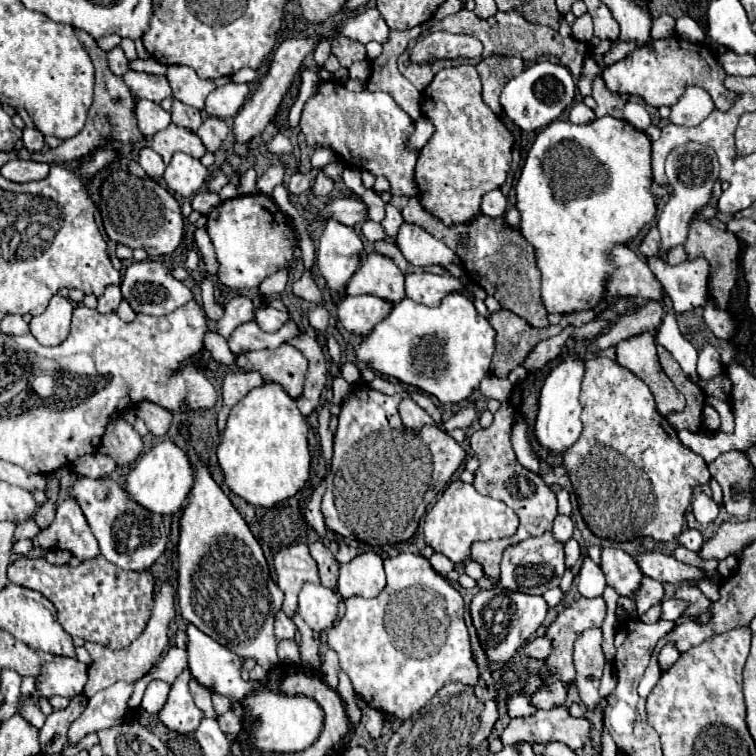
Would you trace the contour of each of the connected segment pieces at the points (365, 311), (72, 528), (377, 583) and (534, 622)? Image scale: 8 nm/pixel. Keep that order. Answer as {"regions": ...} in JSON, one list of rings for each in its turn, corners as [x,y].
{"regions":[[[[347,296],[339,304],[339,322],[345,332],[351,336],[369,336],[371,328],[379,324],[379,320],[387,318],[391,312],[391,304],[377,296]]],[[[65,498],[57,504],[53,524],[33,538],[35,546],[69,550],[79,560],[91,560],[99,554],[99,544],[75,498]]],[[[367,550],[359,556],[355,556],[349,564],[341,566],[337,592],[343,600],[351,596],[363,596],[363,598],[375,598],[385,588],[385,572],[383,572],[383,560]]],[[[503,586],[491,590],[481,590],[471,602],[473,626],[477,630],[479,642],[491,662],[509,662],[515,652],[525,646],[527,638],[543,624],[549,606],[543,596],[529,596],[523,592],[511,592]]]]}

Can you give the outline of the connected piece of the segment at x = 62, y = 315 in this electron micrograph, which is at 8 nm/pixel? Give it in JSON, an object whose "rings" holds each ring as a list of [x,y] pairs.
{"rings":[[[53,296],[47,310],[39,316],[33,316],[29,322],[31,334],[43,346],[57,346],[69,336],[73,304],[63,296]]]}

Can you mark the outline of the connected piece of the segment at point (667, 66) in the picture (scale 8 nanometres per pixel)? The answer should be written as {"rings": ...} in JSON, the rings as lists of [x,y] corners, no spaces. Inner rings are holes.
{"rings":[[[671,36],[667,40],[653,40],[651,46],[635,48],[627,54],[627,58],[611,64],[603,72],[603,82],[607,84],[607,90],[617,94],[629,94],[639,96],[647,106],[661,108],[661,106],[673,106],[679,102],[679,96],[683,96],[685,88],[695,84],[707,90],[717,106],[717,110],[727,112],[731,104],[737,100],[737,92],[731,92],[723,86],[723,78],[727,76],[721,64],[717,62],[715,54],[711,52],[709,60],[705,60],[701,52],[701,44],[687,42],[679,36]]]}

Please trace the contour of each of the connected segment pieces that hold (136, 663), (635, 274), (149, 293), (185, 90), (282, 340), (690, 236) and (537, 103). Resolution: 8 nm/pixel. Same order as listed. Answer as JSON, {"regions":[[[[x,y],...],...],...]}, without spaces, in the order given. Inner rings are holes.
{"regions":[[[[163,582],[159,584],[159,590],[155,592],[155,604],[153,604],[153,612],[151,612],[151,620],[147,624],[147,628],[143,630],[143,634],[129,646],[129,648],[123,648],[123,650],[109,650],[101,644],[95,644],[95,642],[85,642],[85,650],[89,652],[91,656],[91,664],[89,664],[89,680],[83,688],[83,694],[87,698],[91,698],[95,692],[99,690],[105,690],[109,688],[111,684],[123,680],[123,682],[131,682],[135,684],[139,678],[143,678],[145,674],[151,672],[151,668],[161,660],[167,644],[169,644],[169,626],[173,624],[173,618],[175,618],[175,610],[173,610],[173,586],[169,582]]],[[[615,246],[611,248],[611,258],[615,264],[613,274],[605,284],[605,298],[665,298],[661,282],[655,278],[645,260],[641,260],[631,248]]],[[[159,260],[133,262],[131,266],[127,266],[121,282],[121,294],[123,300],[127,300],[137,314],[149,314],[149,316],[165,316],[167,312],[173,312],[173,308],[179,308],[185,302],[193,300],[191,290],[183,282],[175,280],[171,276],[171,270],[163,266]]],[[[171,66],[167,70],[167,80],[173,90],[173,98],[195,106],[203,108],[203,102],[209,92],[213,92],[217,86],[221,86],[217,80],[203,80],[195,74],[193,68],[189,66]]],[[[289,318],[289,322],[281,330],[273,333],[265,333],[252,320],[237,327],[229,337],[228,343],[233,354],[241,354],[243,350],[277,348],[279,344],[285,344],[299,333],[300,330],[297,328],[297,324],[291,318]]],[[[695,214],[691,218],[691,224],[689,224],[689,230],[687,230],[685,250],[687,250],[689,258],[705,256],[709,260],[709,264],[711,264],[709,296],[713,296],[717,300],[719,308],[727,308],[727,300],[729,300],[731,288],[735,286],[735,278],[737,278],[737,254],[739,254],[739,240],[737,240],[737,236],[733,232],[729,232],[729,230],[721,230],[721,228],[711,226],[703,218],[699,218],[699,214]]],[[[541,60],[533,64],[531,68],[523,70],[521,76],[507,82],[507,86],[501,92],[501,106],[505,114],[525,132],[533,132],[537,128],[545,128],[553,120],[557,120],[563,110],[573,102],[575,98],[575,82],[571,72],[555,62]]]]}

